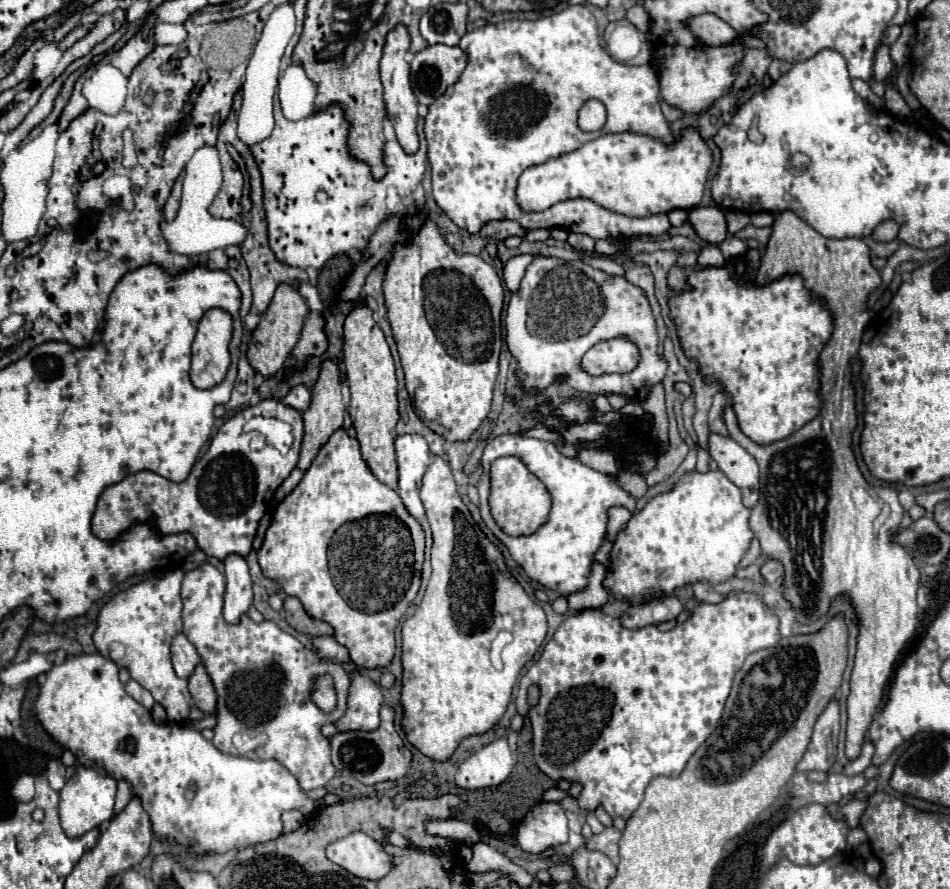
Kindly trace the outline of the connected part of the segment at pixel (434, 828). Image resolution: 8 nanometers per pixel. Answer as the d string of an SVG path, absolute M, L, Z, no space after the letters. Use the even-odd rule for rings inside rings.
M429 818L425 822L425 830L431 836L441 836L441 838L451 838L459 844L475 844L479 842L479 832L473 824L461 822L455 818L449 820L439 820L439 818Z

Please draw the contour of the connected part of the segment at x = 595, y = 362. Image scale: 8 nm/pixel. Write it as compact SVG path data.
M611 338L595 344L581 358L581 370L591 376L611 372L631 372L641 360L639 348L629 338Z

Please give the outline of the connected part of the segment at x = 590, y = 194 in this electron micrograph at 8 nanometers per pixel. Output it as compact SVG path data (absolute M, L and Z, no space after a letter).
M685 130L681 140L673 144L639 134L599 136L575 152L527 168L517 184L517 202L527 212L539 212L561 200L581 196L631 218L645 218L675 208L689 210L703 198L711 162L711 152L695 130Z

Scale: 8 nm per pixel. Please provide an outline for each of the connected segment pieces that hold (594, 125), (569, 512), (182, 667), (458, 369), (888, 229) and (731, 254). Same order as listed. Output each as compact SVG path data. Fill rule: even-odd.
M587 100L579 110L579 126L585 132L601 130L606 123L606 108L599 100Z
M513 434L497 436L487 444L481 466L483 466L483 476L479 480L481 516L483 516L483 522L487 524L487 528L493 528L493 534L501 536L499 540L507 546L511 558L525 570L525 574L531 580L543 584L545 588L557 590L563 596L583 590L587 584L591 564L593 564L593 556L605 540L607 508L617 504L617 506L625 506L633 512L635 504L637 504L635 498L631 498L625 490L621 490L617 480L613 480L601 472L595 472L593 468L585 466L579 460L561 456L557 452L555 444L537 440L537 438L513 436ZM499 456L517 456L529 468L529 472L533 472L543 484L547 484L549 494L555 498L549 522L547 522L547 526L541 526L537 530L537 534L519 536L519 538L505 536L491 516L489 468ZM615 492L617 492L617 500L615 500Z
M177 634L173 638L171 660L173 660L173 668L179 678L189 678L191 672L195 670L195 666L201 662L195 646L187 640L185 634Z
M425 220L417 230L413 230L413 234L409 236L407 242L397 242L391 250L391 262L387 266L385 278L383 278L383 294L385 294L385 306L387 306L387 318L391 322L391 330L397 342L397 350L399 350L399 358L401 358L401 366L405 370L405 382L407 382L407 390L409 396L413 400L415 412L417 416L429 426L433 428L433 432L441 434L445 440L467 440L477 426L483 422L483 418L487 416L489 408L491 408L491 396L493 396L493 386L495 386L495 378L499 372L499 352L501 352L501 308L503 308L503 284L501 278L497 276L497 272L479 256L473 254L457 254L441 236L439 226L433 220Z
M885 220L881 222L875 232L873 232L873 238L875 240L881 240L881 242L889 242L889 240L895 240L897 238L897 232L899 232L899 226L895 220Z
M727 236L727 238L719 244L719 248L721 248L721 252L723 252L723 256L725 256L727 260L733 260L733 258L737 258L737 256L741 256L741 254L747 252L747 244L745 244L743 240L739 240L737 236Z

